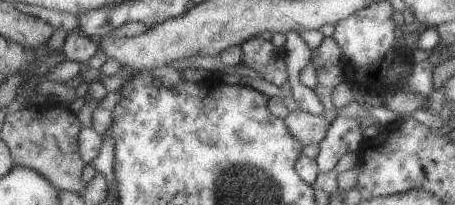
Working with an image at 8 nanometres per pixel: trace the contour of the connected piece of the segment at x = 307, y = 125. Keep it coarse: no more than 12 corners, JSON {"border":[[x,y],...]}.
{"border":[[303,110],[284,119],[301,145],[321,143],[330,122]]}

